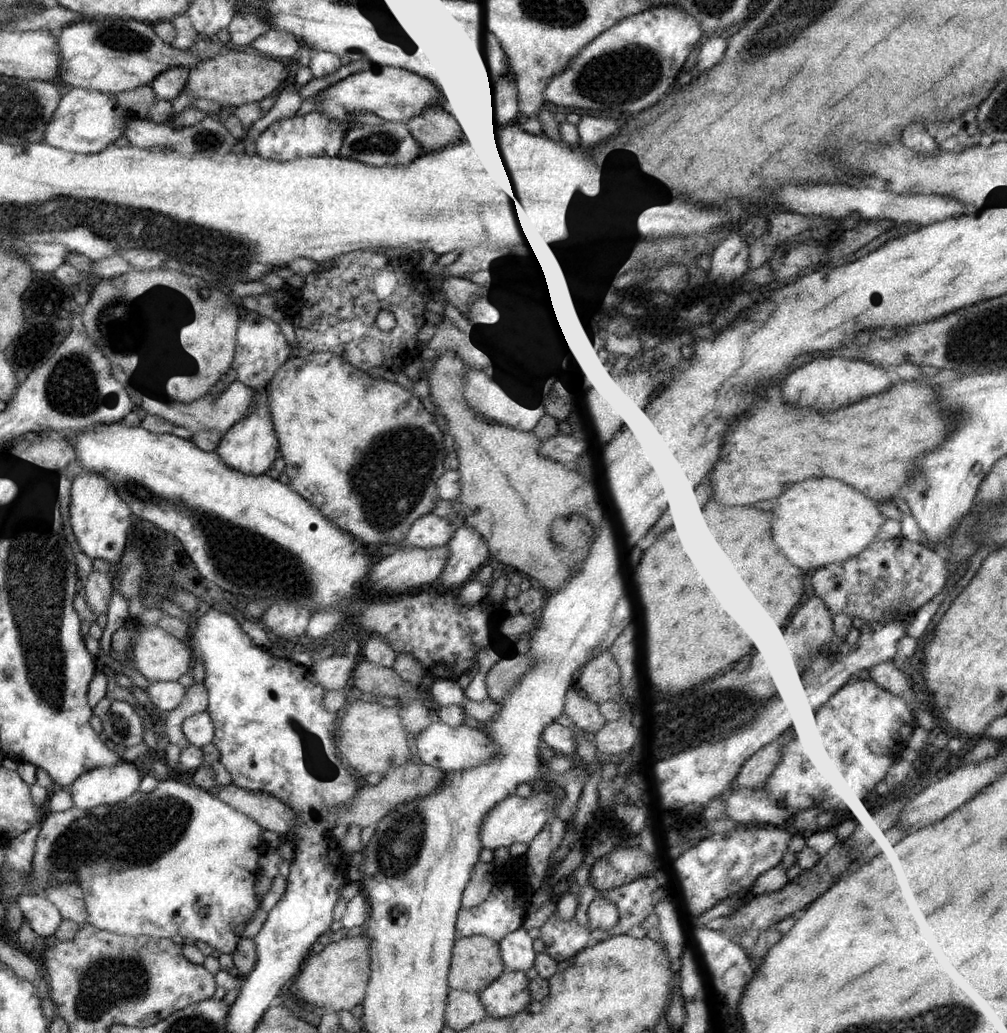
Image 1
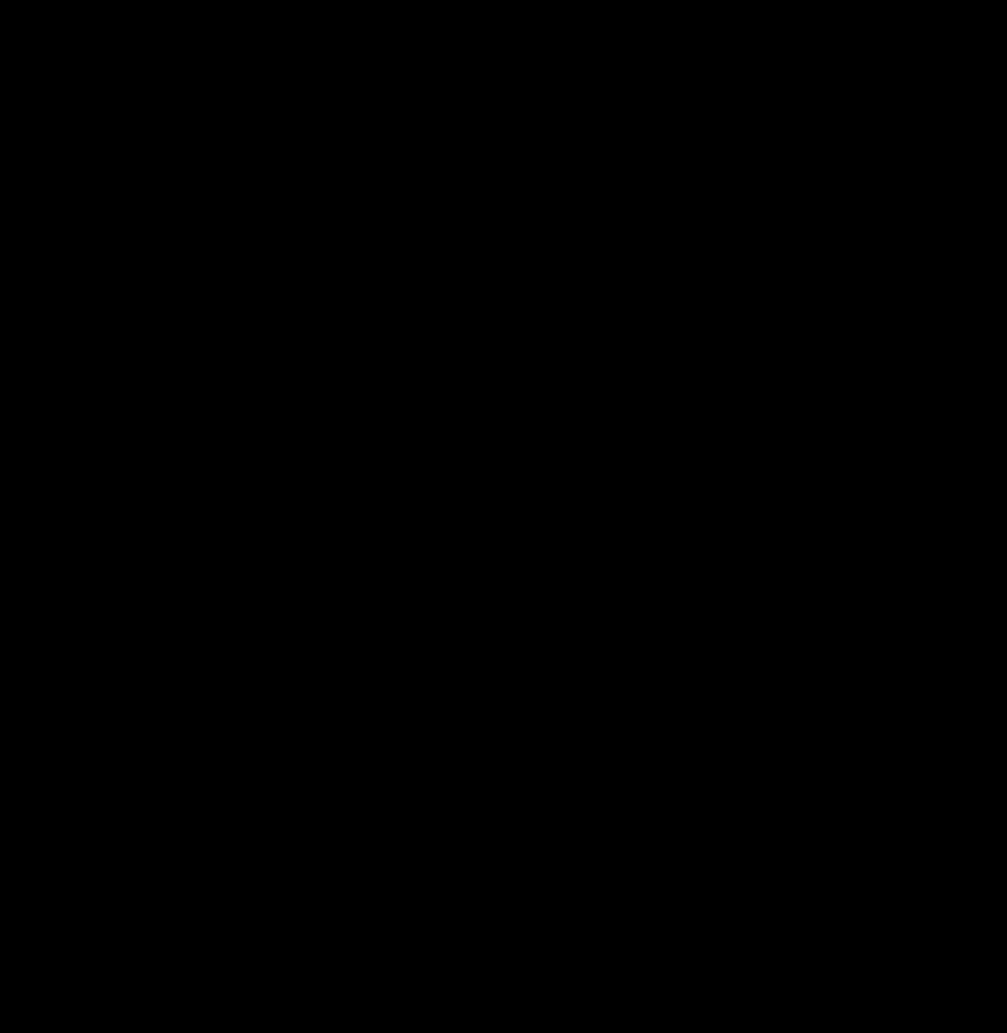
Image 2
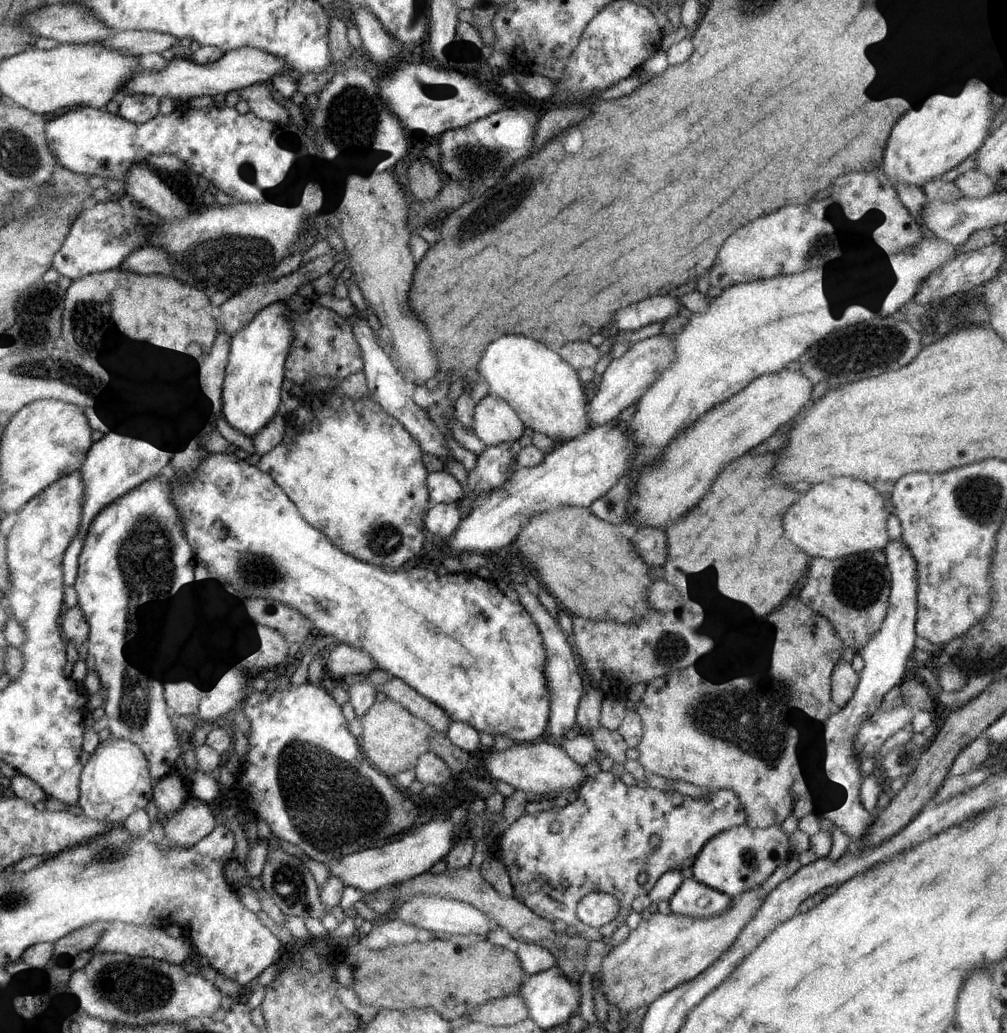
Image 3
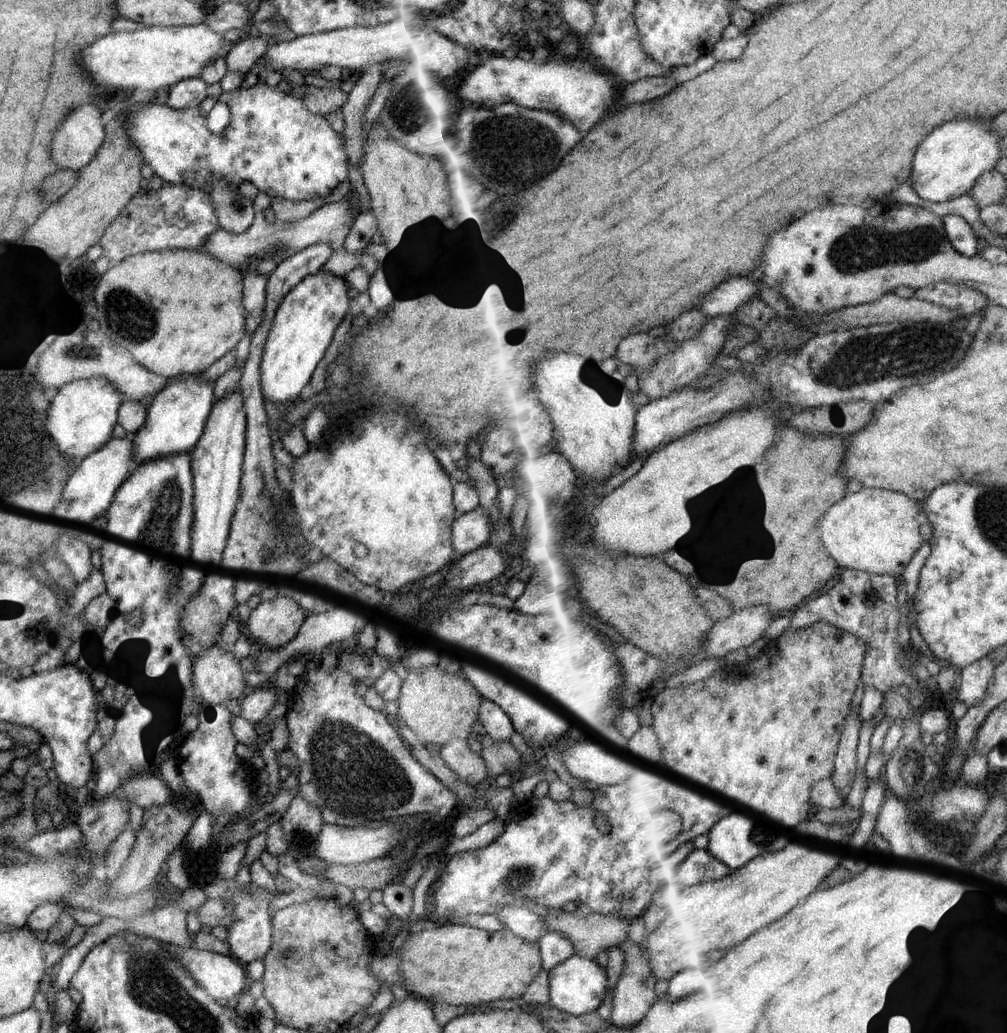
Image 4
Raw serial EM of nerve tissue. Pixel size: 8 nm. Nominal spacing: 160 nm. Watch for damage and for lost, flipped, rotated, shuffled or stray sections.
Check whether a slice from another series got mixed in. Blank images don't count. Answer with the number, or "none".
none

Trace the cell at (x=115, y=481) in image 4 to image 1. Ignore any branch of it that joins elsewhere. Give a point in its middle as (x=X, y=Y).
(x=36, y=682)

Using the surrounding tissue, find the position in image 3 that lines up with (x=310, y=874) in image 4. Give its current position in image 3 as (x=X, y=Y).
(x=297, y=896)

